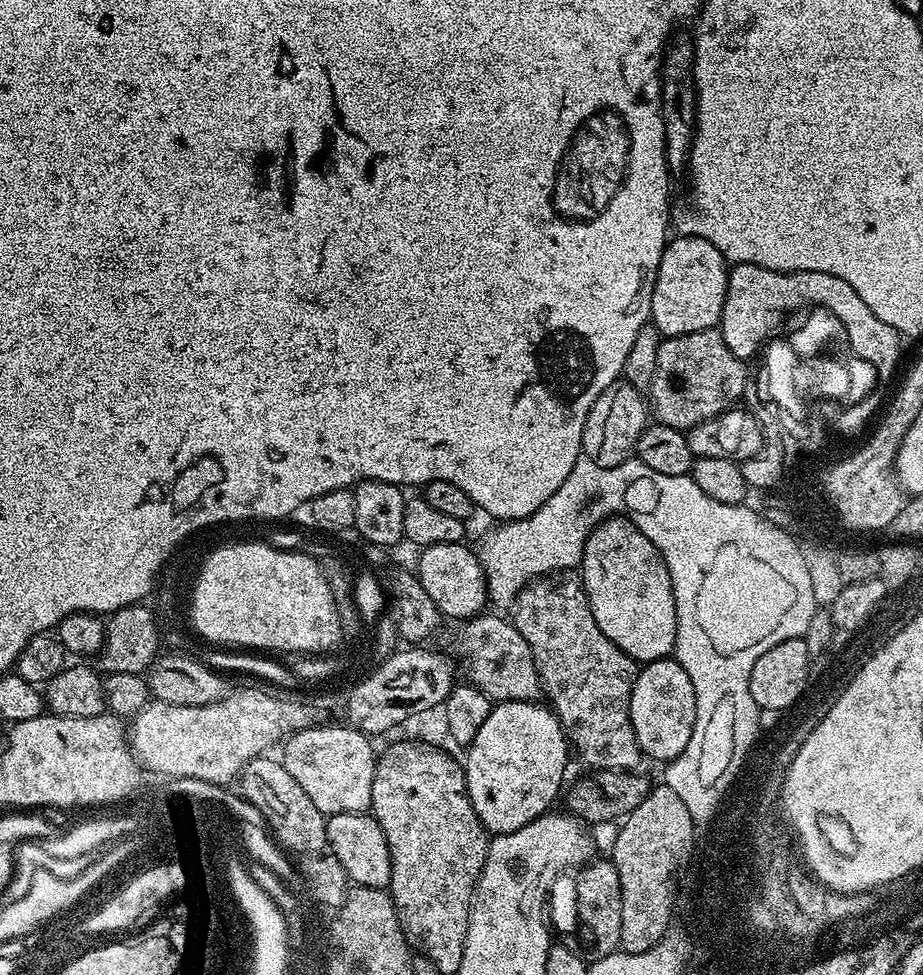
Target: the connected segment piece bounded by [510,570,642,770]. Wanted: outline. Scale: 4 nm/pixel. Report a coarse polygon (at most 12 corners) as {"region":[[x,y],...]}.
{"region":[[553,572],[510,605],[543,695],[595,770],[636,770],[637,661]]}

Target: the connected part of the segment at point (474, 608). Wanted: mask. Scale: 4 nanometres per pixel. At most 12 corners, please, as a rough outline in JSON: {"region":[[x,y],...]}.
{"region":[[467,543],[419,554],[418,575],[441,617],[463,622],[489,603]]}

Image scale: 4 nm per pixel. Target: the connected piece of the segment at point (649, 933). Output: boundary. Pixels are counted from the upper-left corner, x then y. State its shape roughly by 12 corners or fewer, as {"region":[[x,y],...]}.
{"region":[[666,786],[623,817],[610,859],[620,948],[664,939],[694,821]]}

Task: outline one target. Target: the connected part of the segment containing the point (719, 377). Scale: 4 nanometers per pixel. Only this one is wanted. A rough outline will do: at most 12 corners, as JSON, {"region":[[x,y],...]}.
{"region":[[719,327],[661,339],[655,423],[687,430],[748,384]]}

